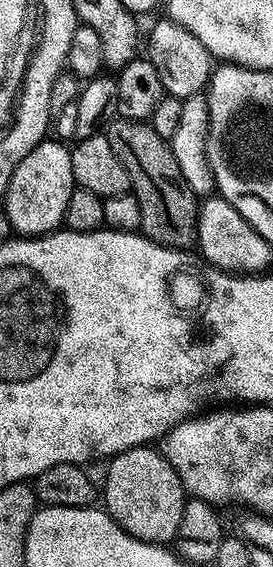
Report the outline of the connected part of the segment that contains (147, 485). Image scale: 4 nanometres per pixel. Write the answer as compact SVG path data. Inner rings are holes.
M138 445L136 449L130 449L119 453L116 457L106 462L107 474L101 477L101 501L105 506L105 512L119 524L129 535L133 535L142 541L152 541L155 545L167 545L174 542L179 536L181 527L181 511L189 499L185 492L181 479L173 467L163 457L158 448Z

